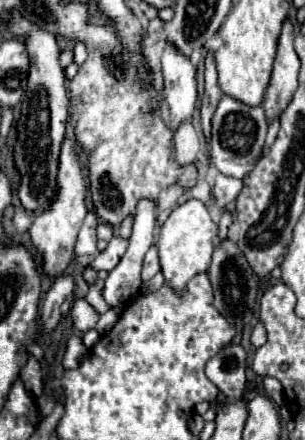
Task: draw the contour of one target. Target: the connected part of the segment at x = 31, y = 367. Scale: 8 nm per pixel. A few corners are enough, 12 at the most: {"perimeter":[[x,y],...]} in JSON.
{"perimeter":[[29,354],[19,374],[35,398],[43,392],[40,363]]}

